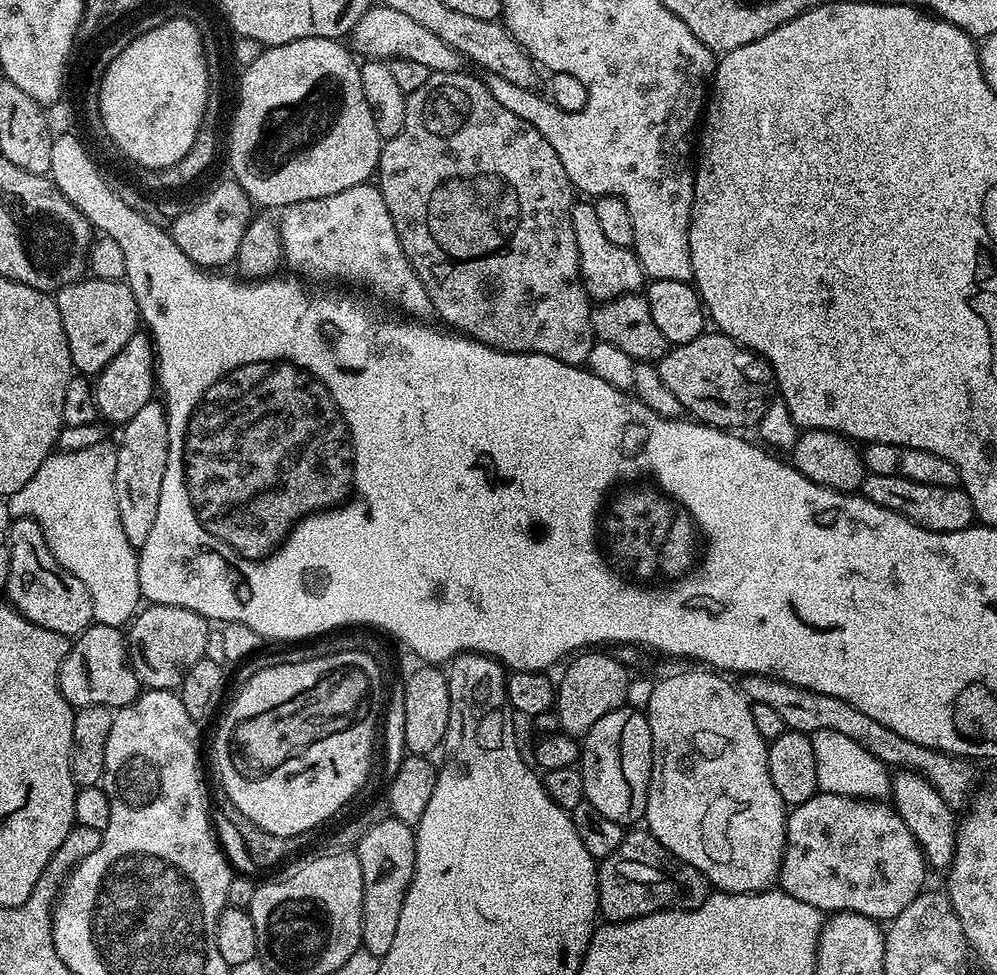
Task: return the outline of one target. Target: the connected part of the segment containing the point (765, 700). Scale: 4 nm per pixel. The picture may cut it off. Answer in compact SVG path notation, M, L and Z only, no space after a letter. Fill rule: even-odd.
M755 674L741 675L738 687L752 704L772 707L782 717L785 729L809 734L818 730L846 734L846 738L858 742L862 750L866 750L875 760L881 760L886 766L898 764L896 766L899 769L911 770L920 776L925 776L953 810L963 809L971 801L978 787L978 779L976 780L976 772L972 769L971 759L953 756L951 752L941 752L939 748L927 748L918 742L910 742L902 738L902 734L890 730L890 726L882 726L882 722L874 722L870 714L862 714L862 710L858 710L850 702L842 698L834 698L834 694L812 692L809 688L800 688L785 680L777 680L774 676Z

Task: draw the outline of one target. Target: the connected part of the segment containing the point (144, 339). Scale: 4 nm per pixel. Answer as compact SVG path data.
M138 330L130 338L130 342L126 342L126 346L122 346L122 350L118 350L118 354L114 354L114 358L110 358L108 365L95 377L96 411L110 423L116 424L115 426L122 426L130 418L134 418L134 414L138 414L142 406L152 401L157 388L156 349L151 335L147 331Z

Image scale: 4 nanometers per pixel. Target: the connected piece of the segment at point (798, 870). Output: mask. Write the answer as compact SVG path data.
M817 791L806 802L795 805L788 812L788 829L784 843L784 857L780 863L779 887L786 894L819 908L821 913L857 912L877 922L890 922L914 898L925 891L924 850L914 838L906 822L891 803L876 798L839 796Z

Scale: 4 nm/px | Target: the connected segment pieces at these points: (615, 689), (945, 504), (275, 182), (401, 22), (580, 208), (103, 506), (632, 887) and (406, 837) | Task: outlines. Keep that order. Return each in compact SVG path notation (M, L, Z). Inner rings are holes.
M584 650L573 655L567 661L569 664L564 677L556 684L556 723L559 731L567 736L583 738L588 735L594 722L598 722L598 718L606 718L606 714L625 707L630 683L629 669L615 655L608 653L607 656L604 652L607 651Z
M868 474L861 482L859 491L870 502L894 510L931 532L960 532L964 528L973 527L977 519L972 499L960 486L926 486L922 482L910 482L906 478L894 478L890 474Z
M311 36L289 44L268 46L254 63L243 69L240 105L232 120L231 175L257 205L283 210L289 204L326 198L373 179L380 163L382 141L362 90L357 57L340 44L343 43L332 38Z
M373 6L366 14L362 14L362 18L352 27L351 40L351 47L361 57L385 62L393 58L410 58L414 62L422 62L422 66L426 66L429 73L454 72L462 63L460 53L446 46L446 42L442 42L438 34L430 34L430 30L425 30L419 22L406 18L406 14L399 10L390 10L383 6Z
M573 203L572 225L574 226L574 242L578 242L580 281L584 283L589 301L603 302L619 296L639 293L645 287L646 277L635 251L632 248L614 246L614 242L610 242L610 238L606 238L606 233L598 223L598 210L595 203L588 203Z
M101 442L86 450L73 452L57 451L44 461L44 465L22 486L20 500L7 497L9 517L29 516L42 526L46 542L56 561L62 565L86 590L92 599L92 618L95 623L120 628L135 617L142 604L140 595L140 562L137 549L126 538L122 528L122 518L118 514L118 502L114 494L114 470L116 469L116 450L110 443Z
M647 830L625 831L614 854L603 857L598 864L596 885L600 887L599 915L608 922L637 920L655 912L689 912L702 907L710 895L708 879L678 858Z
M395 818L379 821L364 832L354 851L362 866L364 887L364 925L360 935L362 948L379 958L390 950L390 946L394 946L398 914L402 914L402 902L416 873L416 834L413 825Z

